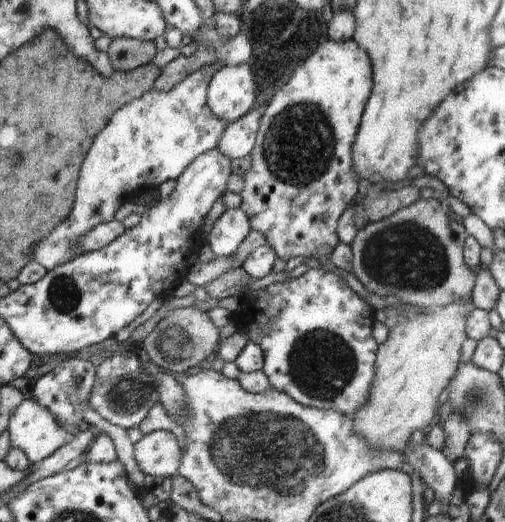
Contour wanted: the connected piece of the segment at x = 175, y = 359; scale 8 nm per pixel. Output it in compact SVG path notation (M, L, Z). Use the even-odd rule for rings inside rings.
M195 307L179 308L169 312L163 320L157 322L157 326L151 334L142 342L149 358L167 372L187 373L187 370L199 366L203 360L214 357L217 346L220 344L220 329L213 324L211 318L205 312Z

